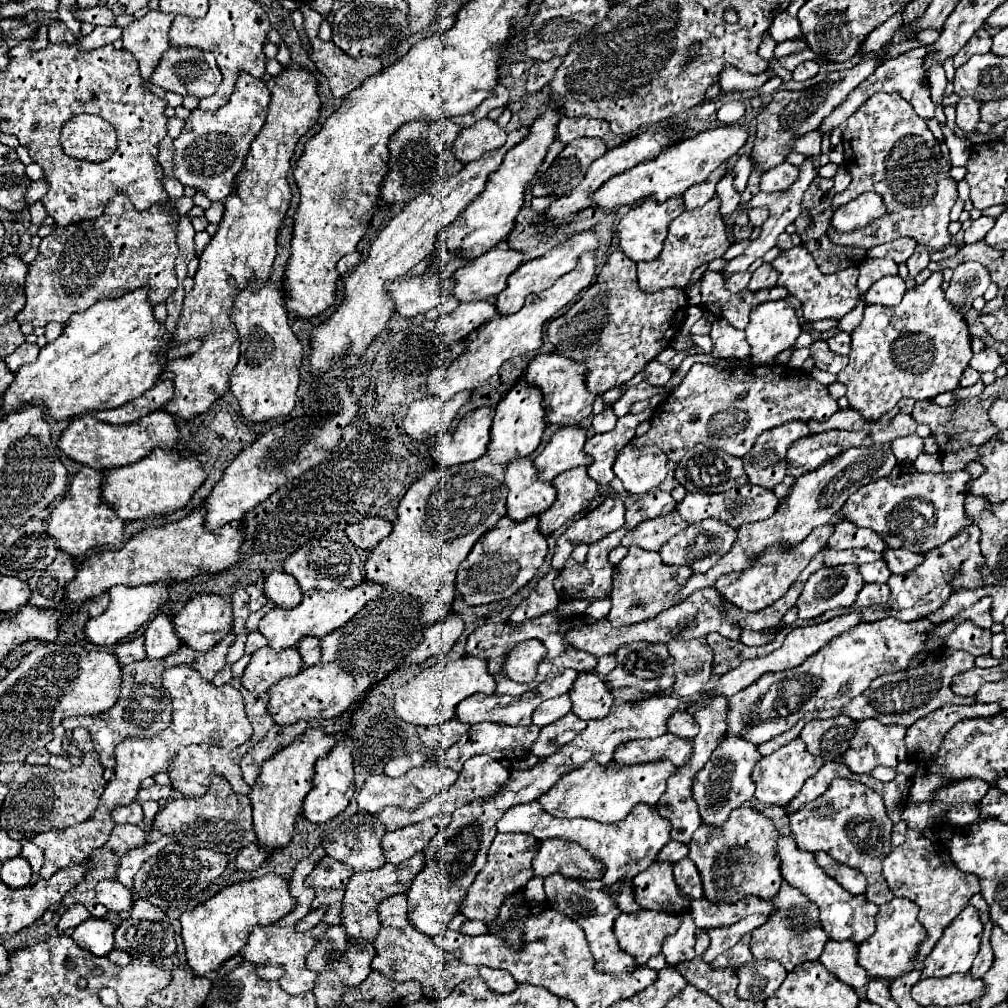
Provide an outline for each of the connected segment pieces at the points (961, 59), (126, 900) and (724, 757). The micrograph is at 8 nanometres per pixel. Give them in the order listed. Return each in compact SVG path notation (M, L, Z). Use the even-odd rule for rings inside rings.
M979 29L965 43L965 47L961 47L961 51L959 51L959 55L955 55L953 63L955 63L955 67L961 67L961 65L965 65L969 61L971 55L975 55L975 53L987 53L989 49L991 49L991 35L985 29Z
M103 879L95 885L97 903L105 905L111 911L129 911L133 907L133 899L127 887L123 887L115 879Z
M727 735L717 745L711 759L705 763L705 767L699 771L699 775L695 775L695 781L693 781L693 797L697 801L703 823L721 825L735 807L753 799L755 785L751 781L751 769L755 767L755 763L759 759L761 759L761 755L757 751L757 745L747 743L747 739Z

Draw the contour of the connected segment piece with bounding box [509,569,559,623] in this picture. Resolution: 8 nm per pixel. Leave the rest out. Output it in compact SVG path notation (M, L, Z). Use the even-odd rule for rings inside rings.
M549 571L535 587L535 591L525 599L521 601L521 605L513 611L511 619L509 621L515 621L515 623L521 623L521 621L527 621L531 617L537 617L541 613L549 613L553 611L557 605L559 605L559 597L557 597L557 591L553 589L553 581L559 573L557 571Z

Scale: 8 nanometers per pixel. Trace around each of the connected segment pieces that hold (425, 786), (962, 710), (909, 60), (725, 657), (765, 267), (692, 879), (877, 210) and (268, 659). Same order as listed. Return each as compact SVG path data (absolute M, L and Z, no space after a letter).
M437 765L415 767L415 769L411 769L409 773L405 773L403 777L397 777L397 779L393 779L389 775L371 775L357 795L357 805L359 805L361 811L367 811L367 813L377 813L377 811L381 811L383 807L389 807L389 805L413 809L413 807L425 803L429 797L449 789L455 783L455 779L457 779L455 771L445 769L445 767L437 767Z
M995 703L991 705L945 705L937 711L933 711L931 715L915 721L909 729L907 729L907 737L905 737L905 745L909 751L909 757L913 761L923 761L935 755L935 751L939 749L939 743L943 741L945 733L961 719L973 719L973 717L995 717L999 715L999 707L995 707Z
M921 45L921 47L915 47L915 49L911 49L911 51L903 53L903 55L899 55L897 59L889 59L887 63L879 65L877 71L875 71L873 75L869 75L859 87L855 87L855 89L847 95L847 99L823 121L823 125L819 127L821 133L825 133L825 131L831 129L831 127L839 127L863 101L867 101L873 93L879 93L879 91L883 91L883 93L899 93L905 101L911 103L911 107L915 109L915 113L917 113L919 117L923 117L925 121L931 119L931 117L935 115L935 103L931 101L931 85L929 85L929 83L923 83L923 79L925 79L925 67L923 67L925 57L927 57L927 47Z
M711 633L707 635L707 645L713 649L715 653L715 659L713 659L713 671L717 675L723 675L727 671L731 671L733 667L739 665L739 661L743 659L749 659L749 657L755 657L755 651L749 649L747 645L743 645L741 641L731 641L731 639L725 639L717 633Z
M763 263L757 271L753 271L747 289L749 289L749 291L759 291L759 289L775 287L775 279L777 279L777 275L775 275L773 267L771 267L769 263Z
M683 859L679 863L675 863L675 881L681 887L681 891L691 897L691 899L699 899L703 897L703 883L701 883L701 875L695 867L695 863L691 863L691 859Z
M863 193L855 197L851 203L845 203L845 207L835 209L831 225L841 233L853 233L875 223L883 215L887 215L883 197L877 193Z
M261 647L251 655L251 661L241 681L253 695L261 695L269 691L269 687L279 679L287 675L297 675L299 671L301 671L301 657L295 647L283 651Z

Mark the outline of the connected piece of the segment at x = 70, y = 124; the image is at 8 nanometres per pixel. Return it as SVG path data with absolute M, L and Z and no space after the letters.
M77 115L61 127L61 147L71 157L101 162L115 153L115 129L97 115Z

